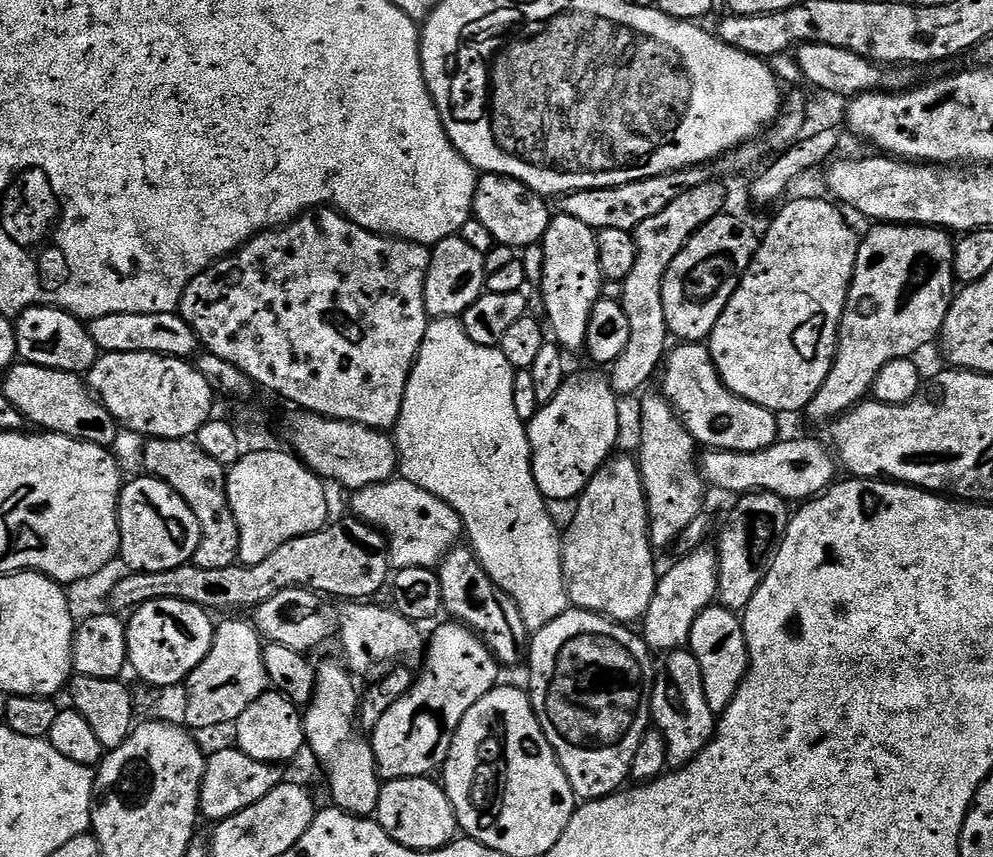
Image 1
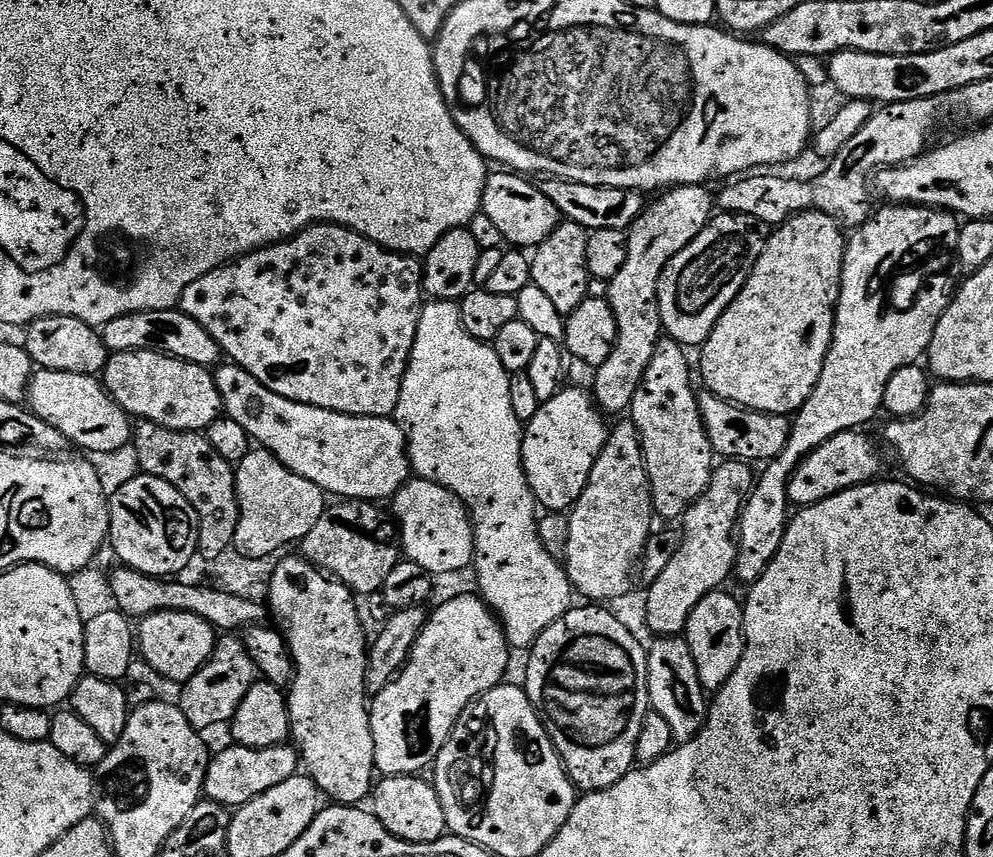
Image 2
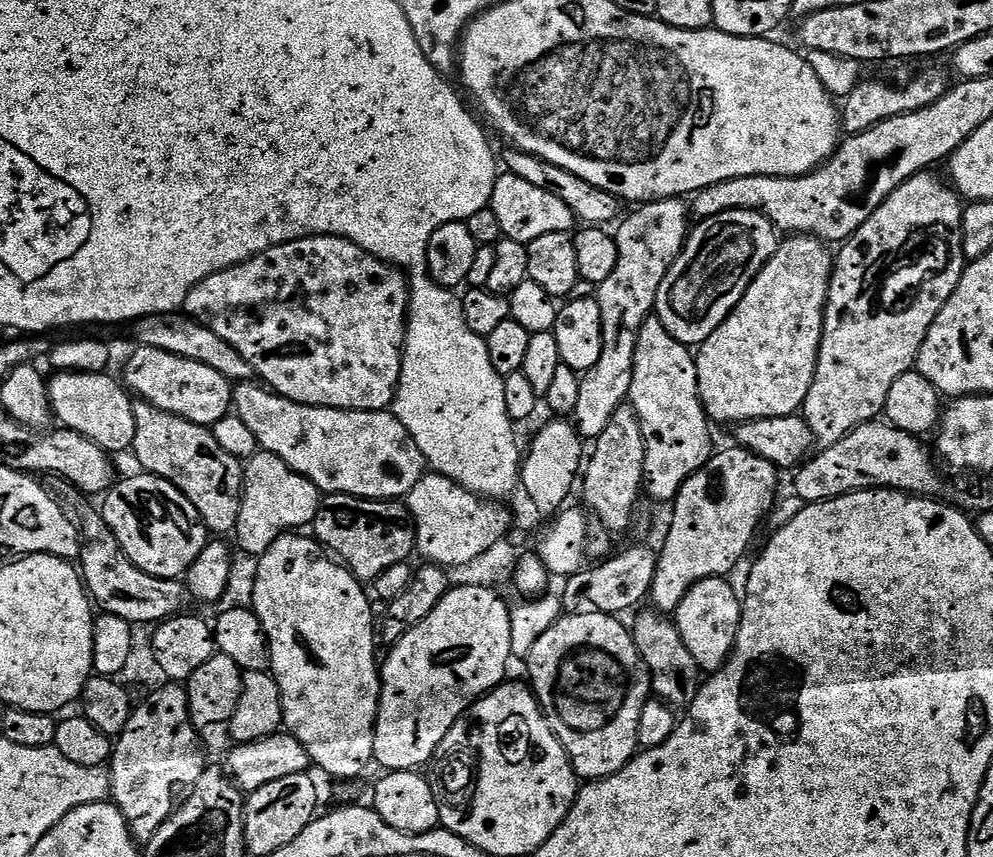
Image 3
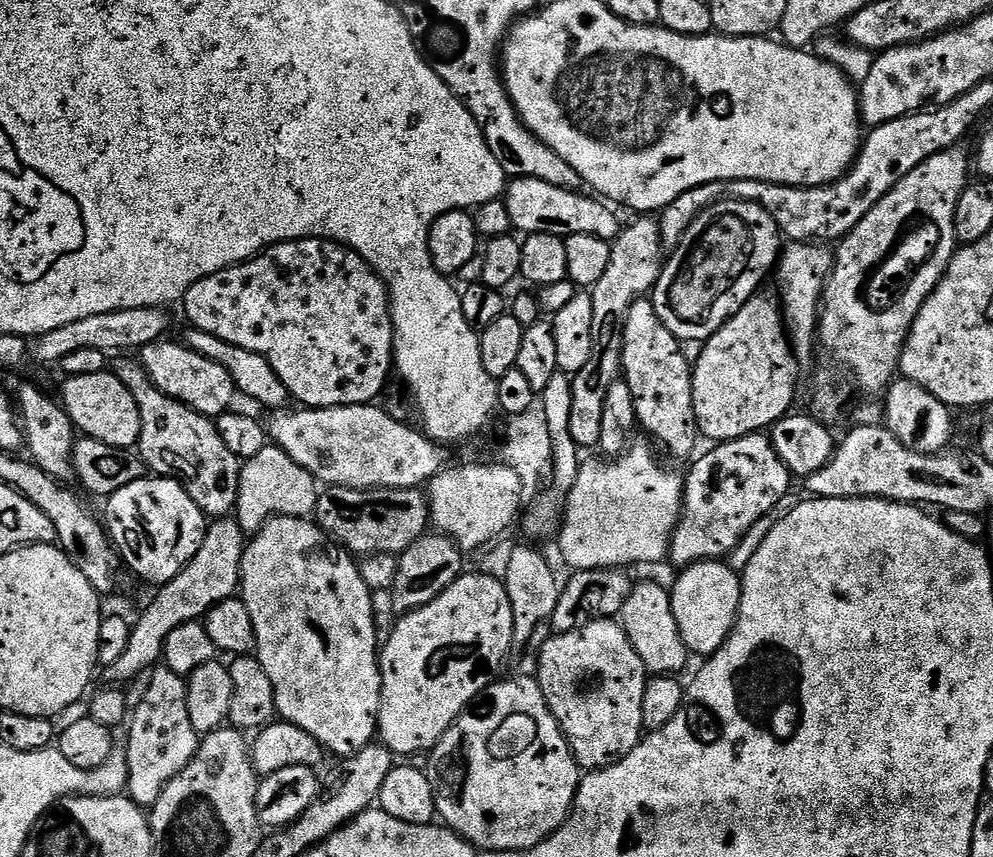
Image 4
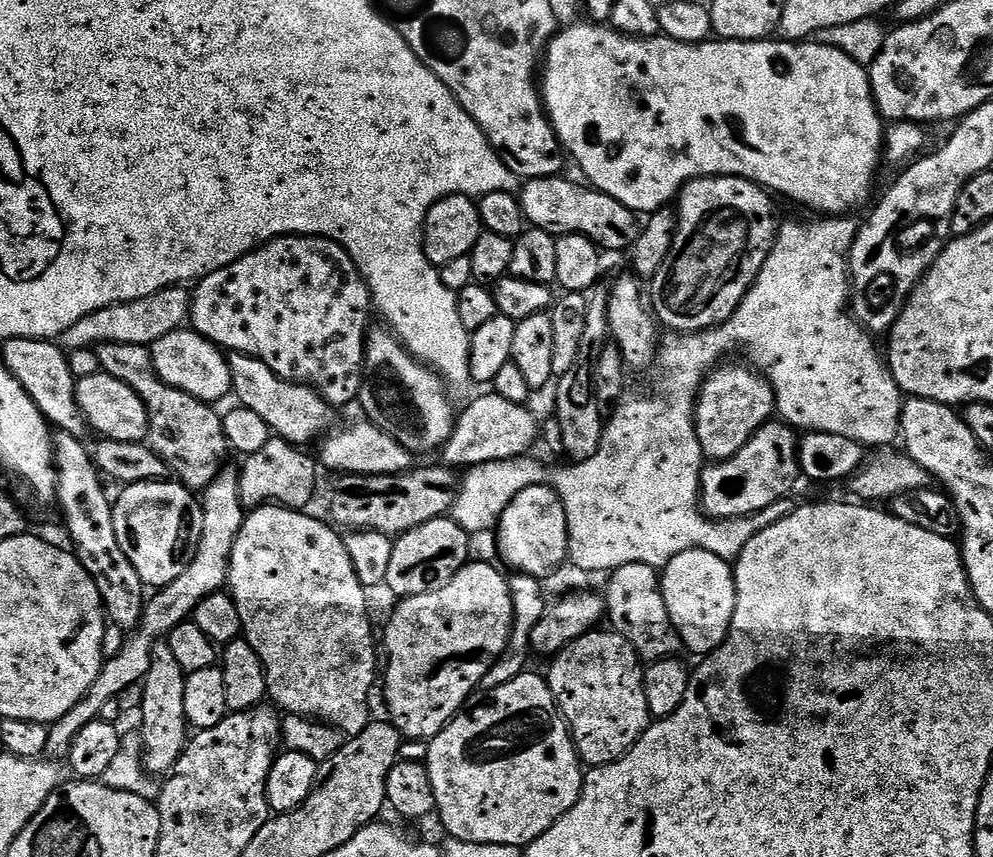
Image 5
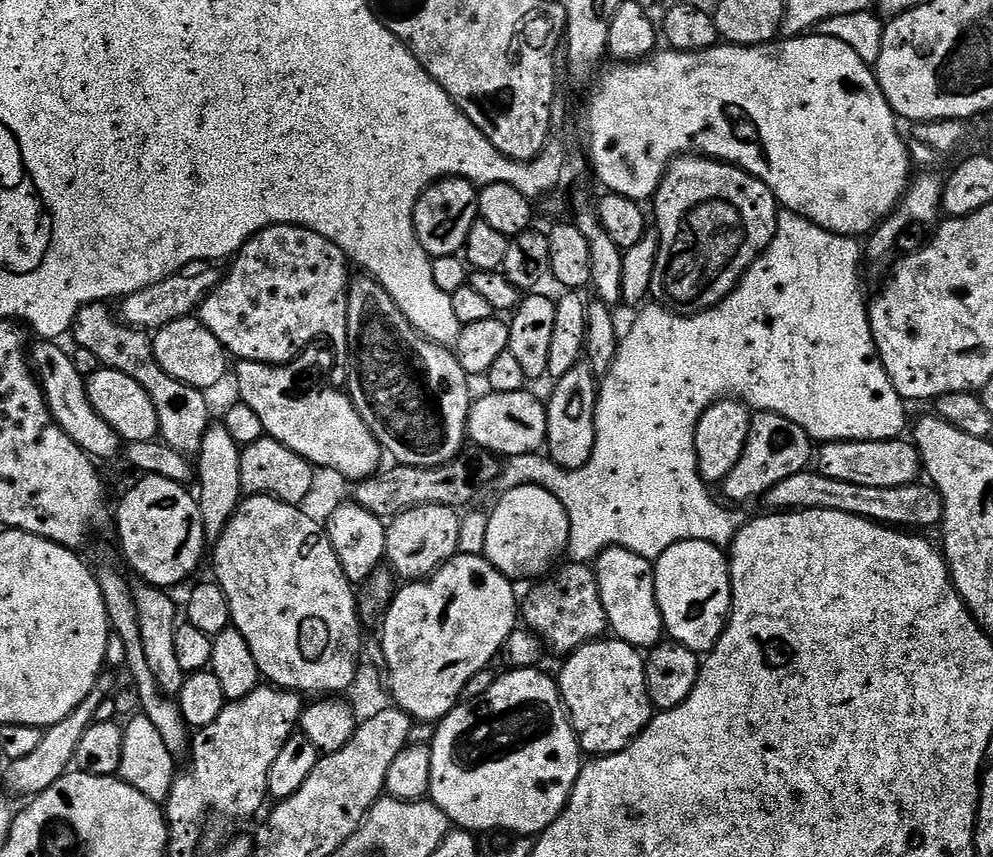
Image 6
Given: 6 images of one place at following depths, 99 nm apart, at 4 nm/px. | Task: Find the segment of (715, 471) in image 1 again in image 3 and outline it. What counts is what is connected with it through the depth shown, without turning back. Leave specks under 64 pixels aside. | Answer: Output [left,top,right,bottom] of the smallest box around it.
[794,422,944,504]

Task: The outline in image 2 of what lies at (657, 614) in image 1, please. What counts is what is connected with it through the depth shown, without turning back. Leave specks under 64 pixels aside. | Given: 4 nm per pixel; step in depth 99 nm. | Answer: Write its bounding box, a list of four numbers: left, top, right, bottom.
[644,458,754,637]

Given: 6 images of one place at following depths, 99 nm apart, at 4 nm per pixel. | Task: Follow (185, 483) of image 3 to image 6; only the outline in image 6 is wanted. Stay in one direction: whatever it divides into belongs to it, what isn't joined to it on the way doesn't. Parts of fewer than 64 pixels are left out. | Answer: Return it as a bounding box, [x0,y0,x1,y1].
[70,302,214,457]

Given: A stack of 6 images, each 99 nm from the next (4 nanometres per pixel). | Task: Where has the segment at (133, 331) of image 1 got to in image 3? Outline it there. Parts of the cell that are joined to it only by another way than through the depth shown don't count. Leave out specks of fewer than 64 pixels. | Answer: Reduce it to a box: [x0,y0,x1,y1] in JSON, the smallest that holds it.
[135,311,254,382]

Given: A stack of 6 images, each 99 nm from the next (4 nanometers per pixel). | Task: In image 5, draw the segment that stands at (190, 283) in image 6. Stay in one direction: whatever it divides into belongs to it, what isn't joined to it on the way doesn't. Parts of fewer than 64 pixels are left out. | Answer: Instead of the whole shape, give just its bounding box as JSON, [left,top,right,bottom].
[58,287,192,352]

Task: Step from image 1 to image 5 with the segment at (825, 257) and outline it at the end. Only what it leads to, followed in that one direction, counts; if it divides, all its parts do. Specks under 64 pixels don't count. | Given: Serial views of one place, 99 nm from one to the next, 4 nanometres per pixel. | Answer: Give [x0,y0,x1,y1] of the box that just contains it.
[696,362,776,461]

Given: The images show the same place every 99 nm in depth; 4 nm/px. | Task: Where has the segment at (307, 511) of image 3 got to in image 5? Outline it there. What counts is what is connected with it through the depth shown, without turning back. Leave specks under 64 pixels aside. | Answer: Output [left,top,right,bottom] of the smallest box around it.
[239,438,318,510]

